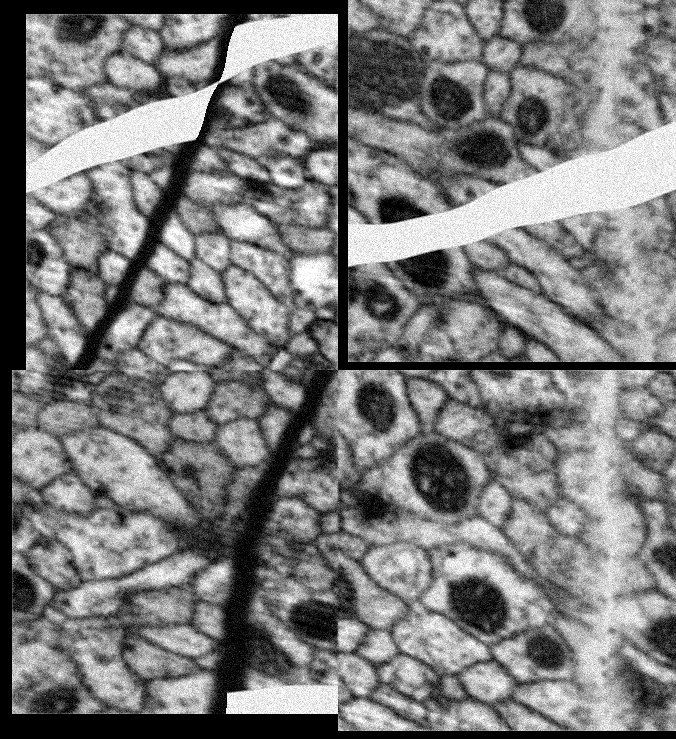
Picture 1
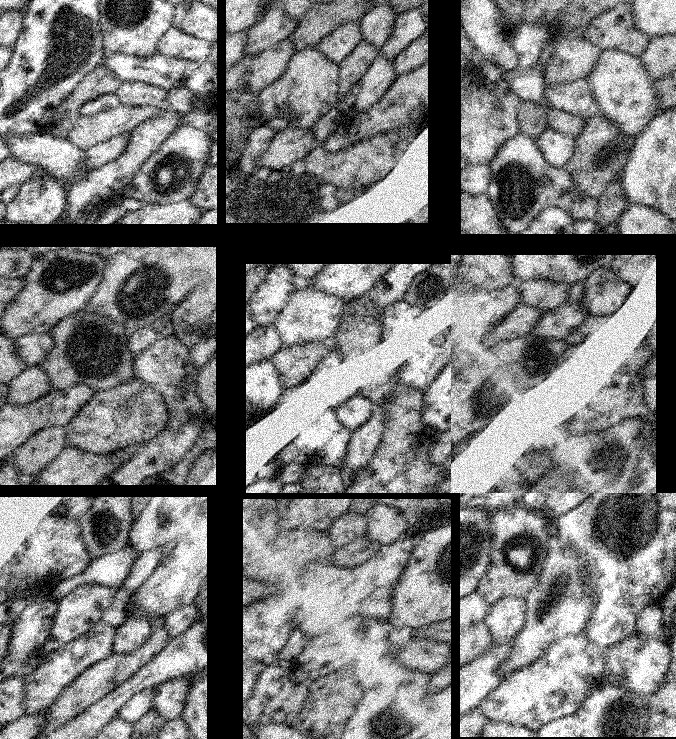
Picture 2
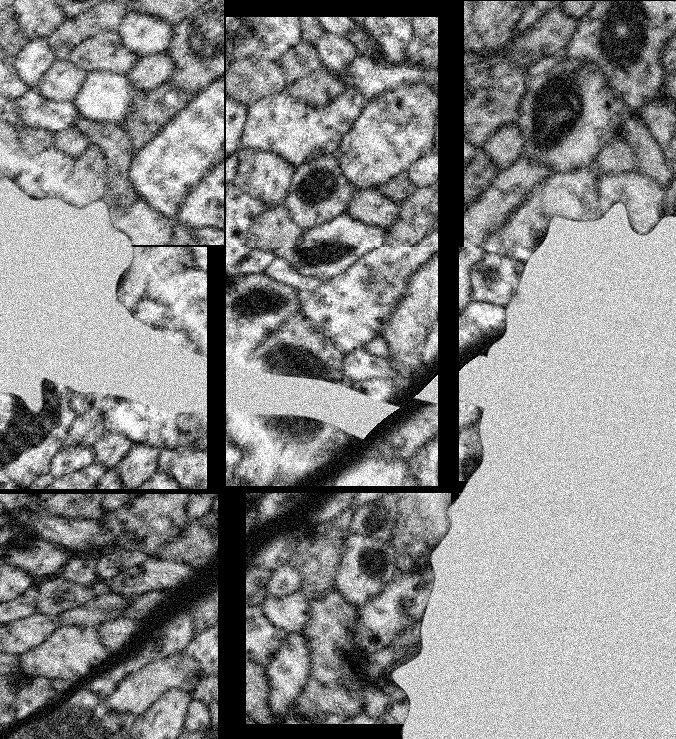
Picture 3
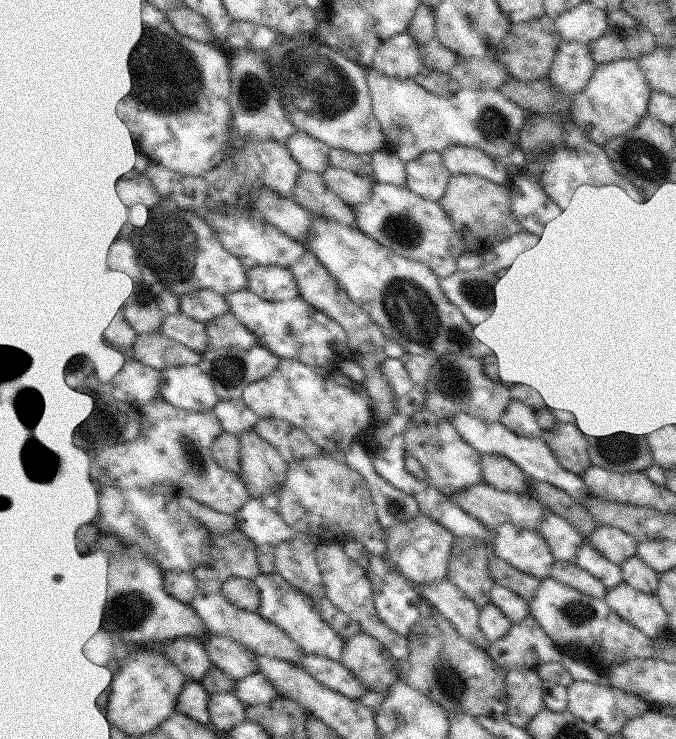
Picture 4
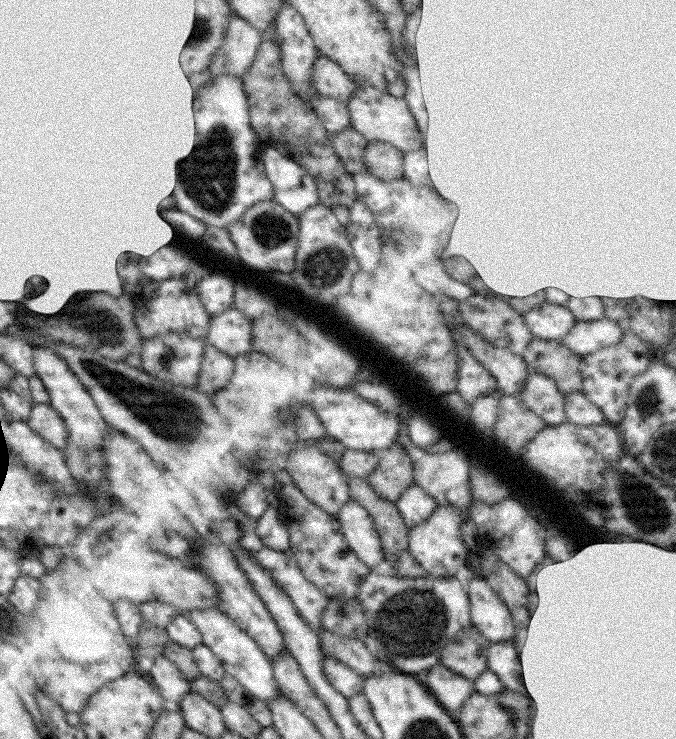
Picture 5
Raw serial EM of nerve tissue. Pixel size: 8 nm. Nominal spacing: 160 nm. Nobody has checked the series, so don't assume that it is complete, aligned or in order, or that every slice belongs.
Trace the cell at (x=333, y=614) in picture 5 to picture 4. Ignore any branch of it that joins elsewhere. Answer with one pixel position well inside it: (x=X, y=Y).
(x=364, y=657)

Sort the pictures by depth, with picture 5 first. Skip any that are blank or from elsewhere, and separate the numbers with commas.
5, 1, 3, 2, 4

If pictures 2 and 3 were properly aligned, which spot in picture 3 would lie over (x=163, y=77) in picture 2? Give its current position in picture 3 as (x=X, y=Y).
(x=131, y=424)

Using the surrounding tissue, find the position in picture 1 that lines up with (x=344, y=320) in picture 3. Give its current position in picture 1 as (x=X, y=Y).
(x=672, y=717)

